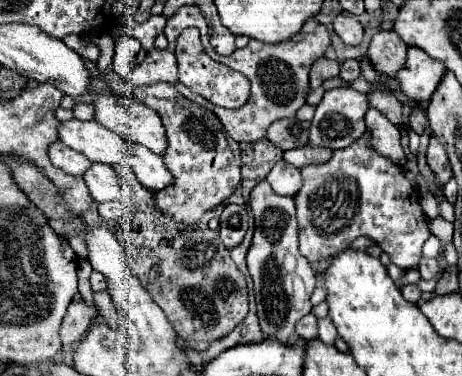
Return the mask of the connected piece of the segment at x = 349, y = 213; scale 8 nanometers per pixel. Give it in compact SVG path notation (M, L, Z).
M366 131L352 147L334 151L328 163L302 169L304 185L294 201L300 253L308 263L342 251L362 235L370 237L400 269L416 267L422 257L422 245L430 231L420 207L420 195L404 177L402 167L366 147L368 139L370 133Z

